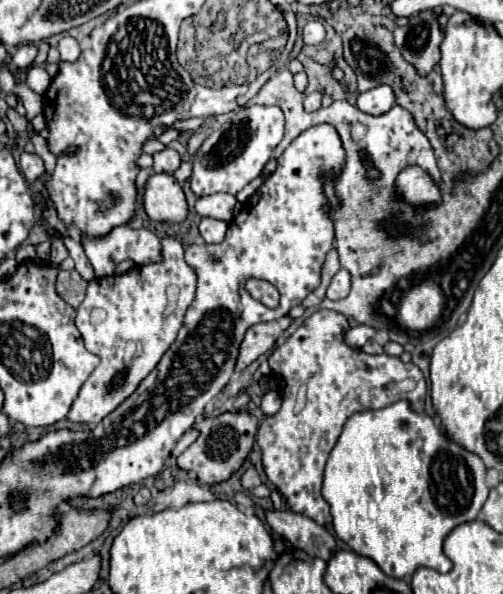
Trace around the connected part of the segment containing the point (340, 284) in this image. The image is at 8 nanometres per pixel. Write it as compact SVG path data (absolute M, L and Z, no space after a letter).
M341 269L341 271L333 277L333 281L331 281L331 285L329 285L329 289L327 289L327 297L329 297L329 299L343 299L343 297L347 297L349 287L351 287L351 275L349 275L345 269Z

